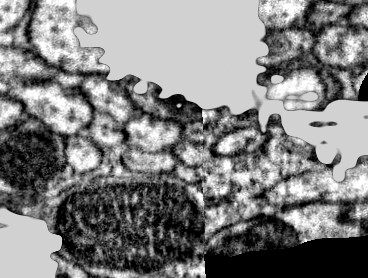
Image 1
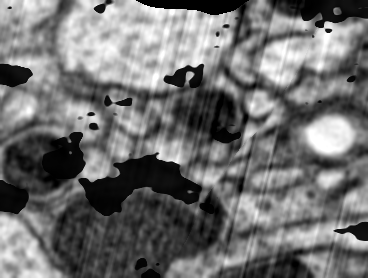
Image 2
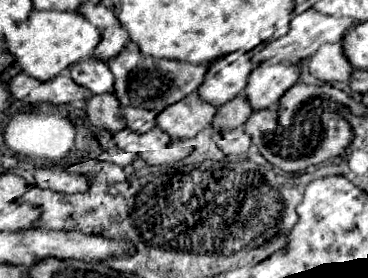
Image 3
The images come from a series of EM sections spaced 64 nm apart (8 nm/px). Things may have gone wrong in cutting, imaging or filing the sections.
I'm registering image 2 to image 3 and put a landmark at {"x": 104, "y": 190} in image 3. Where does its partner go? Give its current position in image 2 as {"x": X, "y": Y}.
{"x": 248, "y": 187}

